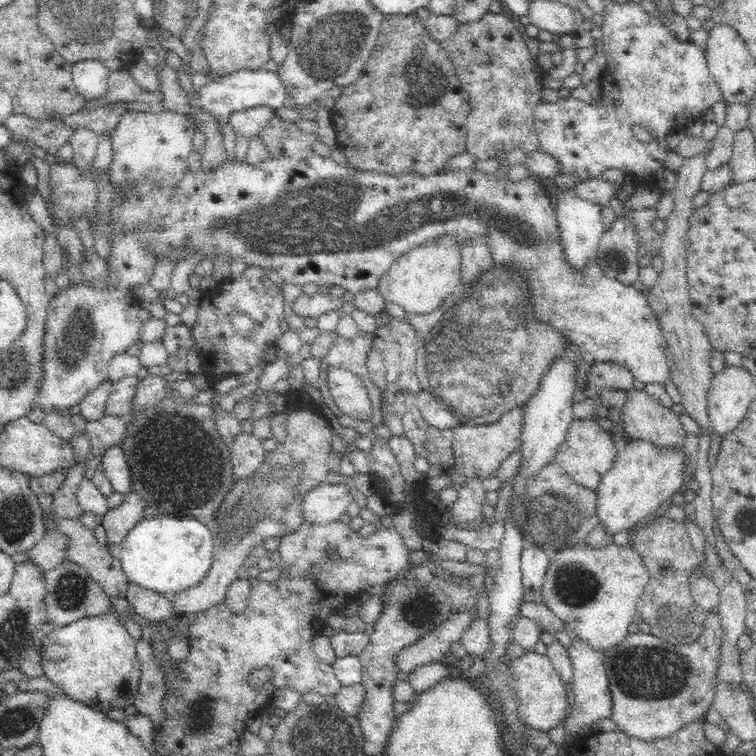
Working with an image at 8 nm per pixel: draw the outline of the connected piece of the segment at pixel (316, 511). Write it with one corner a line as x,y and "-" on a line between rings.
321,483
304,497
303,522
326,525
347,514
347,507
353,502
352,492
344,484

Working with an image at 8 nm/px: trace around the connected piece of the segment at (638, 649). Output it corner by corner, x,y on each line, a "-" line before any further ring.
718,612
705,613
704,630
695,642
662,640
650,633
629,633
620,644
603,651
612,710
609,719
624,733
641,741
668,738
706,715
713,704
723,641

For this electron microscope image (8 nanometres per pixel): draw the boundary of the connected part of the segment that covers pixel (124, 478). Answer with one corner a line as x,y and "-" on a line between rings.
116,444
108,448
102,456
102,469
108,481
112,484
114,492
126,495
132,490
132,479
130,479
130,465
124,455
122,444

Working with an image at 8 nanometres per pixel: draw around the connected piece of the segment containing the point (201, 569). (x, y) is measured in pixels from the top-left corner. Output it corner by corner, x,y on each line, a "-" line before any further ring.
146,517
128,532
121,544
121,565
129,583
160,594
192,589
207,578
212,563
213,535
194,517

